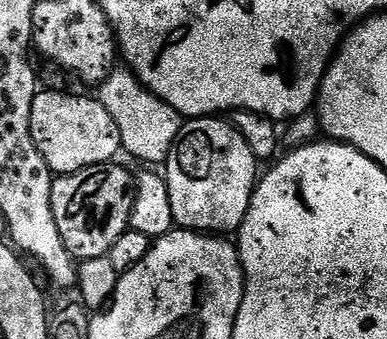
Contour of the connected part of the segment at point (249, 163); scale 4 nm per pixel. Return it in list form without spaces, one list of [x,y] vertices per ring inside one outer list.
[[[226,118],[187,119],[165,164],[172,220],[185,231],[238,232],[255,191],[259,167],[253,149],[245,145],[245,137]]]

